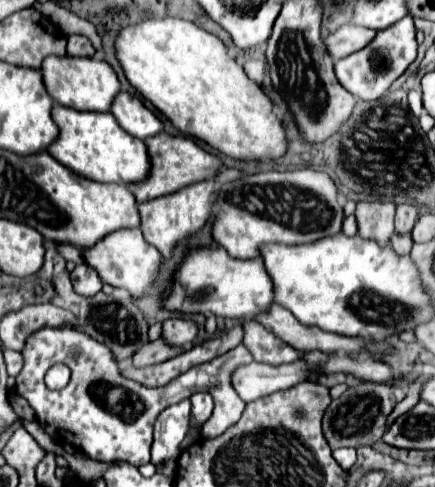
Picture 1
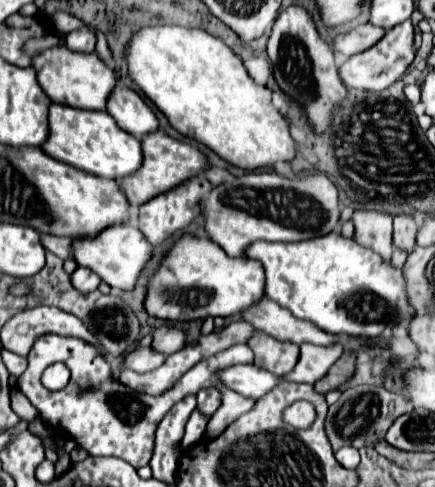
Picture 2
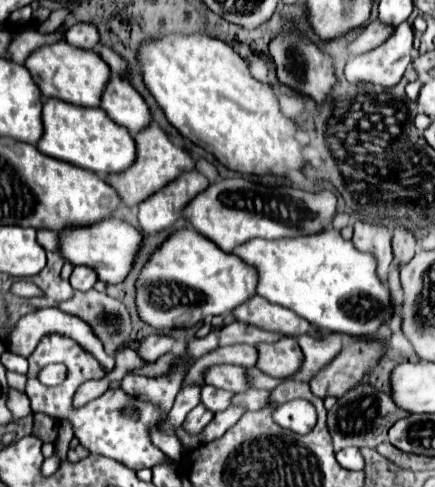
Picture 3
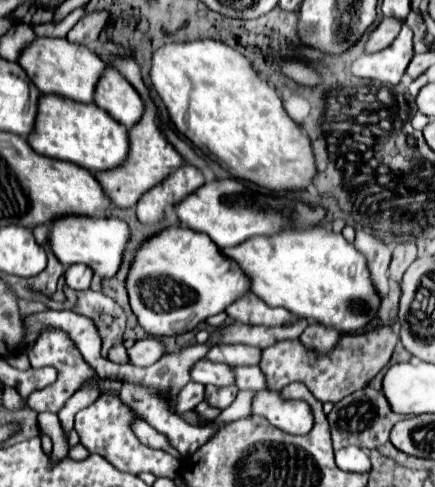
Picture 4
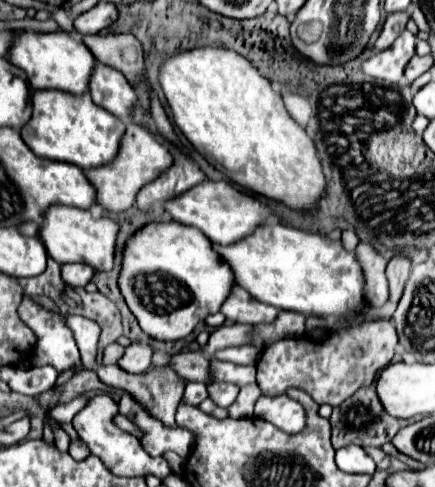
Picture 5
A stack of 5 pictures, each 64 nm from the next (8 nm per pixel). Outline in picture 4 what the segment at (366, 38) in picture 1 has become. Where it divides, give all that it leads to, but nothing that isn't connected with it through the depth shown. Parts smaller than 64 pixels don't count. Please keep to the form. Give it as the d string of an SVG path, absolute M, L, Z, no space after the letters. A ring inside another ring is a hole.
M384 18L378 28L370 34L368 44L366 44L366 52L380 52L384 48L388 48L392 44L392 40L398 36L400 28L402 28L404 20L392 20L392 18Z

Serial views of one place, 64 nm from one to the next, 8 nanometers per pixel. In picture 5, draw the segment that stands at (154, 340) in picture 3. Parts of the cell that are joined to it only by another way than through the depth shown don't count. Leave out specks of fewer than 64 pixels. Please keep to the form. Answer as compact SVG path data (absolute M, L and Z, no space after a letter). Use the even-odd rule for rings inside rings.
M132 342L132 344L124 350L124 356L118 360L118 366L120 366L124 372L140 374L140 372L144 372L144 370L150 366L152 354L154 354L154 350L152 350L150 344L146 344L146 342Z

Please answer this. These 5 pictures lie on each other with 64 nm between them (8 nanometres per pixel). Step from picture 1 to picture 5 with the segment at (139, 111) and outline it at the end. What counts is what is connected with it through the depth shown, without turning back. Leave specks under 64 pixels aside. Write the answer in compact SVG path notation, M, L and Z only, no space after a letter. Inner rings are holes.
M96 62L96 68L92 70L92 80L88 82L88 92L92 100L104 110L124 122L130 120L132 108L136 106L136 92L122 72L102 62Z

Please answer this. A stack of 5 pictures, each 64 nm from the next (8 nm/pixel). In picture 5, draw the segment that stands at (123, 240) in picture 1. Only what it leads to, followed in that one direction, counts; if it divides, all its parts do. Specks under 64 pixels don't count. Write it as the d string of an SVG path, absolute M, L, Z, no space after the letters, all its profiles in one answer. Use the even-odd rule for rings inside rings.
M48 208L48 216L44 216L40 224L38 238L46 244L48 254L58 264L68 262L84 262L90 264L98 272L112 270L114 266L114 244L116 244L118 224L112 218L94 218L88 212L80 212L76 208Z

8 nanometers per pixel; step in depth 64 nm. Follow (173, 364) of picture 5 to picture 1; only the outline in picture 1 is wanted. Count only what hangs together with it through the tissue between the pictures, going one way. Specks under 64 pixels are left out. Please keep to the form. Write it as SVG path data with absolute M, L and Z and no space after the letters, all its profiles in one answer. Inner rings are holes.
M302 360L284 364L280 368L252 362L236 368L236 372L232 374L232 386L244 402L252 402L272 392L290 388L292 384L298 384L302 380L306 380L306 366Z

